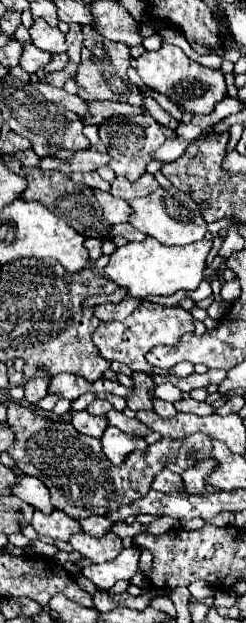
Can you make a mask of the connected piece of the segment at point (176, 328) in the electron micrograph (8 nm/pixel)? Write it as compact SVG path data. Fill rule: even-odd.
M141 302L141 306L129 316L125 318L123 322L101 322L99 328L95 330L93 334L93 342L95 346L99 348L99 354L113 362L121 362L125 366L129 366L133 372L135 370L141 370L141 372L149 372L149 374L173 374L173 376L189 376L193 374L193 364L191 362L179 362L177 366L169 368L169 370L159 370L155 366L151 366L147 362L145 354L151 350L153 346L163 345L175 345L183 336L183 334L191 334L195 332L195 324L193 324L193 316L183 310L183 308L171 308L171 306L159 306L159 304L153 304L153 302Z

